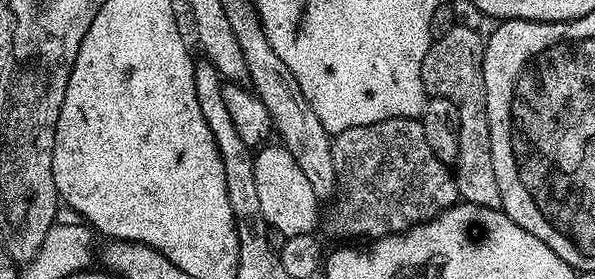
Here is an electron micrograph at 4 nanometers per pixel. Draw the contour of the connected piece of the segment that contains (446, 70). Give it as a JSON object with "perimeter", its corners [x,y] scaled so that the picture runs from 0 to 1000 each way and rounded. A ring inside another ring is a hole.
{"perimeter":[[[761,90],[721,151],[706,272],[721,344],[750,351],[765,373],[768,563],[763,581],[763,638],[768,703],[782,728],[839,746],[837,634],[830,634],[824,548],[824,448],[817,419],[813,158],[810,125],[807,140],[797,100]]]}

